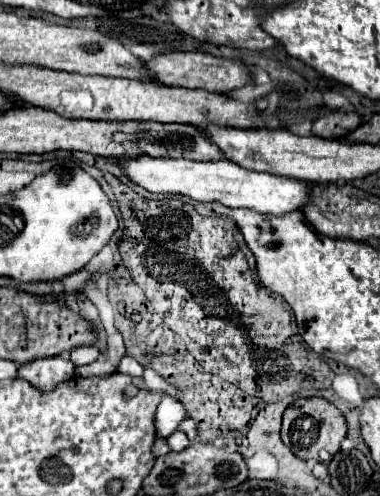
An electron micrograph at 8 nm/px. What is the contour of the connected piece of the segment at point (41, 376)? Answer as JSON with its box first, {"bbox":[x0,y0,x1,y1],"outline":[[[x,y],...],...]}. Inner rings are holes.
{"bbox":[18,357,74,391],"outline":[[[44,357],[20,365],[18,377],[26,379],[40,391],[52,391],[74,377],[74,365],[62,357]]]}

